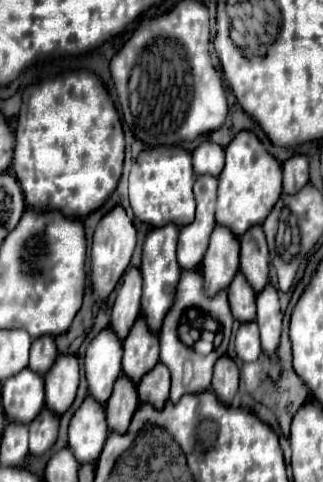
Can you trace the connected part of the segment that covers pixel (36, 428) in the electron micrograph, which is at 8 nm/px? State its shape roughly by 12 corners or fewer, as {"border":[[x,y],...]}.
{"border":[[44,407],[30,427],[30,453],[56,441],[58,415]]}

